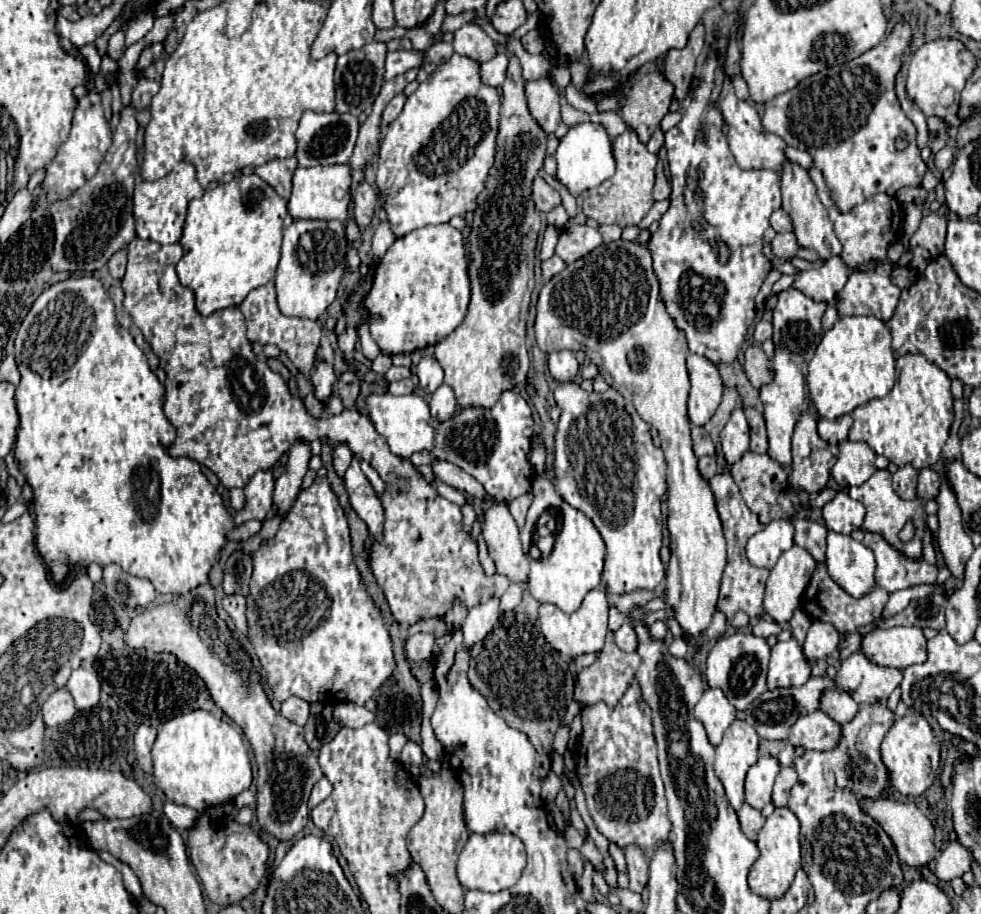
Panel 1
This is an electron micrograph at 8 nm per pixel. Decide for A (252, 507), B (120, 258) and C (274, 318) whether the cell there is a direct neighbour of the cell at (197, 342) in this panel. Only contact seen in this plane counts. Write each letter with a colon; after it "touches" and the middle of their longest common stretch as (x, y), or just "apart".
A: touches (254, 473)
B: touches (125, 265)
C: touches (245, 325)

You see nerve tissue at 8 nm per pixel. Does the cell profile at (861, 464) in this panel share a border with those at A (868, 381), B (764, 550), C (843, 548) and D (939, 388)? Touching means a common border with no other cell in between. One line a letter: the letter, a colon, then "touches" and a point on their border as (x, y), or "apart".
A: apart
B: apart
C: apart
D: touches (865, 442)

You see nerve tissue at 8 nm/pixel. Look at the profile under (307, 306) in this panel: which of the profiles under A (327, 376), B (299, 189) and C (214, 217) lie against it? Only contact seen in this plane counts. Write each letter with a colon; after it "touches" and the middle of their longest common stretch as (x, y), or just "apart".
A: apart
B: touches (320, 219)
C: touches (279, 254)

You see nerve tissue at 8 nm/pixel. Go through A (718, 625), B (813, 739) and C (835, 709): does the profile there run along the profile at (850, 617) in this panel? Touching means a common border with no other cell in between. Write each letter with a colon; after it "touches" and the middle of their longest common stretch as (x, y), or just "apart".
A: apart
B: apart
C: apart

